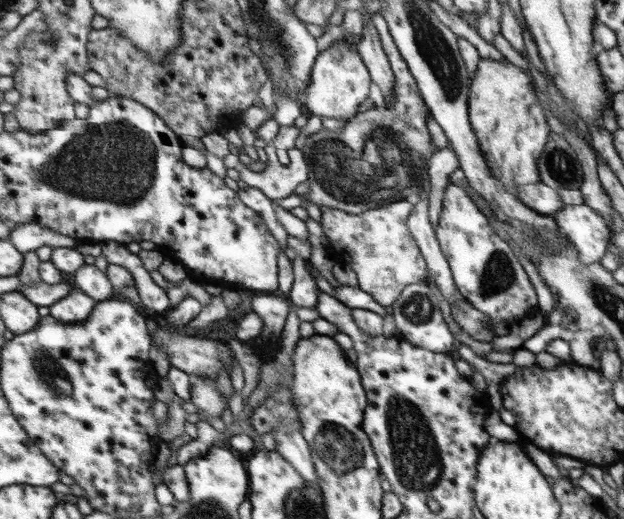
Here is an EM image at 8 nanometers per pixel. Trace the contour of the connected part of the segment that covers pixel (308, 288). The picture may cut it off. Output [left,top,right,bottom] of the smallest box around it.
[286,259,319,308]

